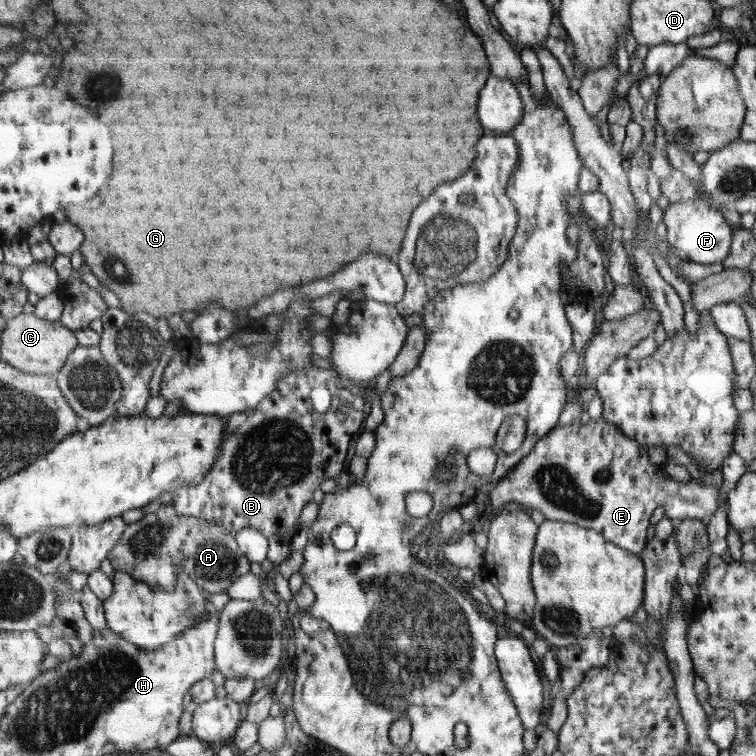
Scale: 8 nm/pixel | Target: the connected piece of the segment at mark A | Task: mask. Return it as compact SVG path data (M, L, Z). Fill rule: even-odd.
M173 504L161 506L157 511L129 524L121 540L109 553L108 559L115 571L120 569L121 572L129 572L134 577L141 576L141 580L149 580L149 584L157 584L157 576L161 576L161 568L165 568L165 564L172 564L177 575L181 572L188 574L207 594L227 592L237 579L247 575L251 570L251 561L240 549L235 534L205 519L183 516L177 512Z

